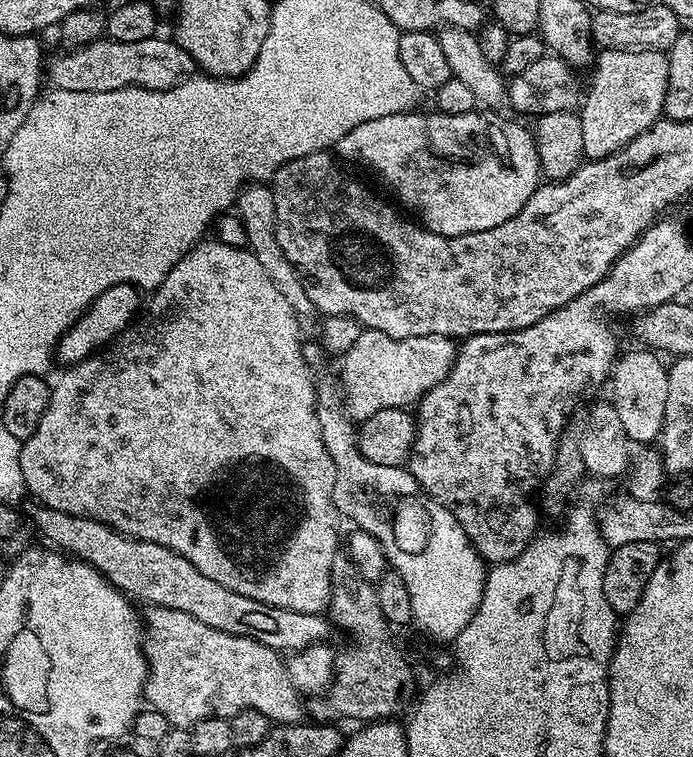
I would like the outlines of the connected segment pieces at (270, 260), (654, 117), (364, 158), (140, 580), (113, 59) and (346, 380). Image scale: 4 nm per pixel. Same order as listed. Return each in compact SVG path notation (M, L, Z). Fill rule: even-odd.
M249 182L245 184L236 196L234 212L235 215L239 216L242 226L246 230L248 251L254 254L254 258L258 258L258 263L262 265L262 270L266 270L266 274L270 274L270 282L274 282L274 286L278 286L278 291L282 294L282 298L286 298L286 302L290 302L290 306L295 310L297 316L307 318L308 315L313 315L314 309L310 298L306 294L299 272L286 258L286 254L282 254L282 246L278 246L274 194L271 187L264 182Z
M605 48L595 57L591 72L592 85L587 85L578 108L582 146L588 160L604 160L661 119L668 85L668 58L660 50Z
M432 110L429 116L420 111L390 114L386 118L374 118L374 122L362 122L362 126L354 126L354 130L350 130L350 134L346 134L335 144L335 155L340 158L345 156L348 160L357 160L358 163L365 164L370 171L377 172L396 191L397 198L406 207L413 208L417 212L415 215L418 217L419 223L430 232L437 232L443 236L464 236L467 232L481 232L490 230L494 226L502 226L502 222L514 218L514 214L518 214L518 210L522 210L522 206L526 206L530 194L534 194L534 190L539 188L542 183L540 159L536 153L536 141L533 133L529 129L527 132L522 125L515 124L512 120L503 120L502 117L496 116L500 114L489 114L484 110L473 110L466 114L446 114L439 110Z
M36 506L32 512L32 524L49 540L45 541L53 549L63 550L77 560L86 561L97 568L111 582L112 587L123 590L137 601L146 600L147 605L182 610L198 618L198 622L214 626L214 630L222 630L235 636L251 636L253 640L262 642L281 654L300 652L303 648L329 639L327 636L330 624L323 615L302 614L254 602L254 598L246 598L246 594L238 594L222 586L222 582L206 578L206 574L202 574L202 570L198 570L198 566L194 566L186 558L182 558L182 554L154 542L124 536L110 525L94 518Z
M159 35L142 42L118 42L101 38L83 44L81 48L64 50L61 56L47 57L46 76L52 79L52 88L78 90L79 92L105 92L123 88L170 90L197 71L196 64L178 46L175 39L160 40Z
M373 328L361 331L358 342L354 342L342 358L341 364L344 365L340 368L339 383L346 393L347 415L353 421L363 422L378 414L378 410L415 405L434 385L448 376L456 363L457 351L457 341L447 336L395 340L390 338L390 334L382 334Z

